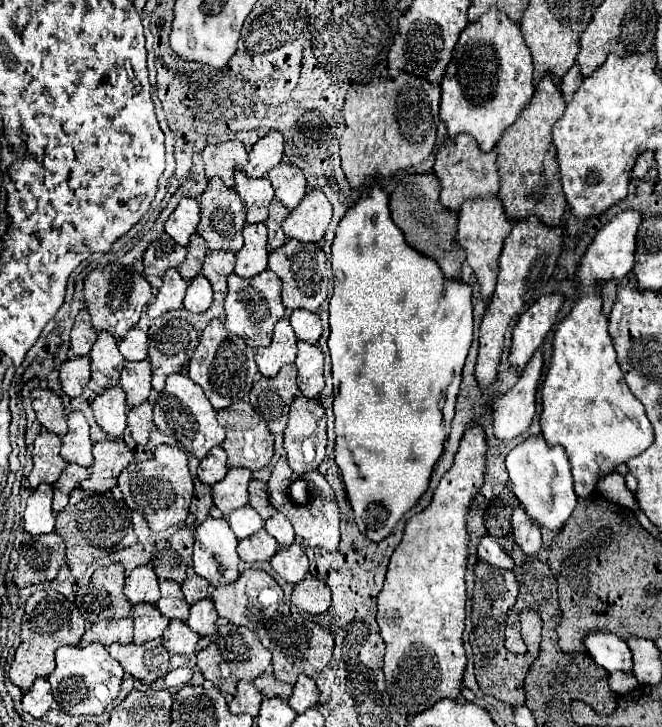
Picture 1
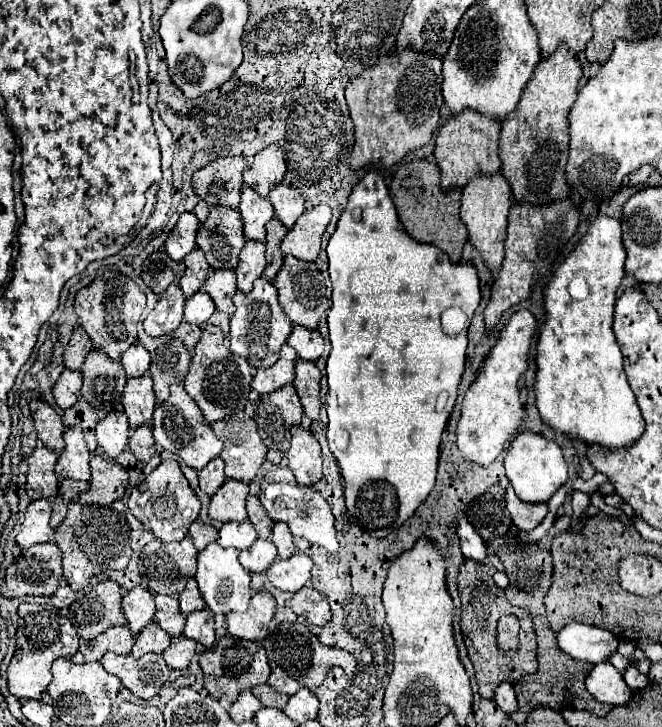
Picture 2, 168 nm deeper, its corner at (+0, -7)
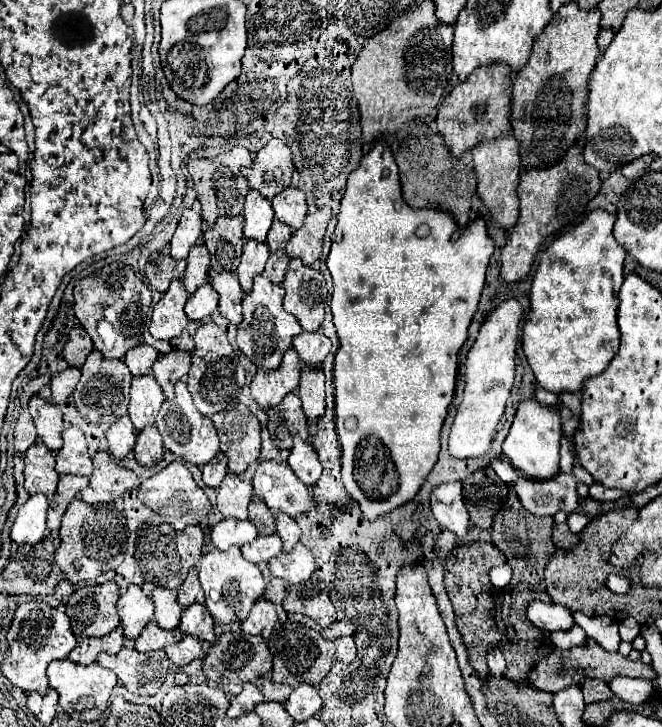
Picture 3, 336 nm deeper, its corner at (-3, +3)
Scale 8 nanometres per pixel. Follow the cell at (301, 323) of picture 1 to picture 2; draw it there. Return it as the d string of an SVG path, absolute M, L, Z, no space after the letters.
M294 326L292 334L288 336L288 344L298 352L298 356L302 360L318 360L322 350L324 350L324 342L318 330L310 330L310 328L302 328L302 326Z

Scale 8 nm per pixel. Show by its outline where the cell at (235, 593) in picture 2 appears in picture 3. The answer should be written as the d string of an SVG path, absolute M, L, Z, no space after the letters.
M231 546L229 550L211 550L201 558L199 564L199 580L205 592L205 606L211 612L211 616L219 622L231 624L235 620L245 620L251 612L253 602L263 598L265 592L265 580L257 564L251 564L243 560L241 550L237 546Z

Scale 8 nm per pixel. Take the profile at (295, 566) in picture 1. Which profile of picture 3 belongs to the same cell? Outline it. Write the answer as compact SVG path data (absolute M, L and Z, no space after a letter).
M295 544L291 552L281 552L277 558L269 560L269 570L273 576L285 580L287 584L301 584L311 578L315 560L307 546Z

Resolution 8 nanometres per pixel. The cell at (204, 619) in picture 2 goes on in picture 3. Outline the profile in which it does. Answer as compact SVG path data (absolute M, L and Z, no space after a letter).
M193 604L193 606L185 608L179 628L183 634L191 634L191 636L205 640L205 642L215 642L213 618L203 604Z

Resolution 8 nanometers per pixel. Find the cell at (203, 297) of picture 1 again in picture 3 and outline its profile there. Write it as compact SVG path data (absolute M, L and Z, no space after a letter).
M203 284L189 300L185 306L185 314L189 320L205 320L211 316L217 308L217 292L213 290L211 284Z

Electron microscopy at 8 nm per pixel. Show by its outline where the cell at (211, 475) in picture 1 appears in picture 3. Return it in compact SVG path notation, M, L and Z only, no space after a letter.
M221 452L209 464L203 466L203 482L209 488L219 488L225 474L227 474L227 458Z

